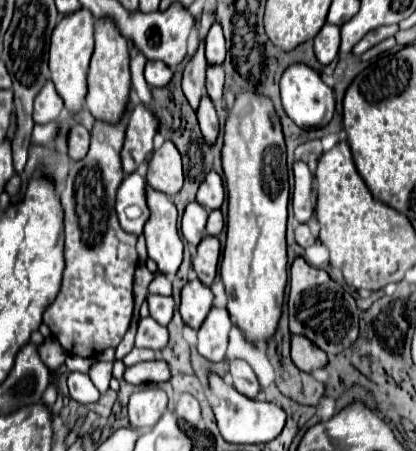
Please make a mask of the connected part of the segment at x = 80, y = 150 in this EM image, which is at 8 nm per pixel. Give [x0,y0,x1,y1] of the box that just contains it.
[68,124,90,160]

